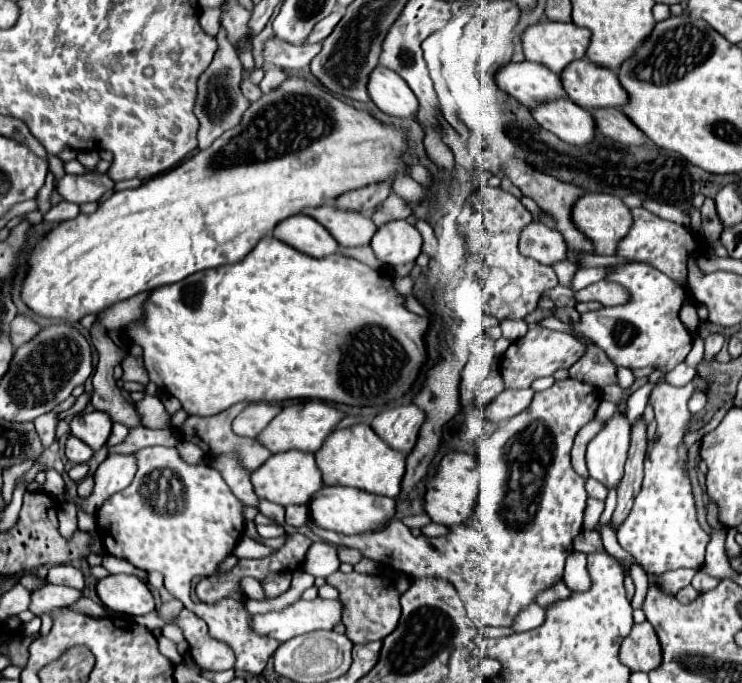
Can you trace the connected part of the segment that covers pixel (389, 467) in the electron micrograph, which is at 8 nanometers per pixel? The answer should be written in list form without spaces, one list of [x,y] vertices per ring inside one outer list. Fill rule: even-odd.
[[[359,423],[331,433],[331,437],[323,443],[323,449],[315,453],[315,459],[323,473],[325,485],[345,485],[375,495],[397,497],[401,491],[401,479],[405,475],[407,455],[391,449],[367,423]]]

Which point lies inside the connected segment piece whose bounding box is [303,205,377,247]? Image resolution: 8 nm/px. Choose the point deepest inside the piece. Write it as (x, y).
(352, 228)

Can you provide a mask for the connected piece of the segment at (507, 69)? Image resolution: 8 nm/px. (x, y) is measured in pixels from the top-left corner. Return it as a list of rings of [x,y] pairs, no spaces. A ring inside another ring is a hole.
[[[507,63],[497,71],[495,81],[505,93],[529,109],[535,109],[549,101],[567,99],[561,77],[539,63]]]

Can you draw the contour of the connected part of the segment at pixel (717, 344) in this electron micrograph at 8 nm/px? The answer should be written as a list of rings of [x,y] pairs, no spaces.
[[[709,335],[707,339],[705,339],[705,361],[709,363],[709,361],[713,361],[715,359],[715,355],[721,351],[721,347],[723,347],[723,343],[725,343],[725,339],[723,339],[723,335]]]

